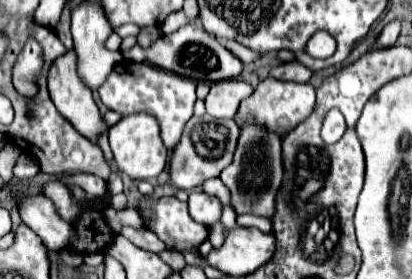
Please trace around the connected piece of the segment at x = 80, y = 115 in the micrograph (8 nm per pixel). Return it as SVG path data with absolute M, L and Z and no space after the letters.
M67 50L61 58L53 62L47 74L47 86L49 86L49 96L53 104L59 108L59 112L77 128L79 134L83 134L91 142L97 142L97 136L107 128L107 124L103 124L103 118L89 88L85 88L85 84L77 76L77 56L73 50Z

